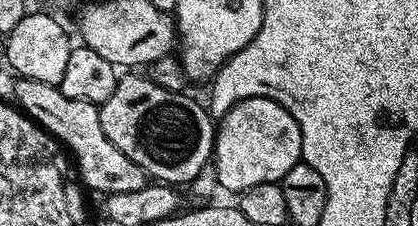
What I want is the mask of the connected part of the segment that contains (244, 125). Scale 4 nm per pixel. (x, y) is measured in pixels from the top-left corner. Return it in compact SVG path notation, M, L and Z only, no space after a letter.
M253 97L252 99L240 99L237 105L226 108L222 112L223 120L218 120L215 128L215 149L213 162L216 169L218 186L224 191L241 193L253 185L262 183L279 183L293 169L293 165L300 163L303 157L301 149L301 129L297 121L277 101L265 97Z

